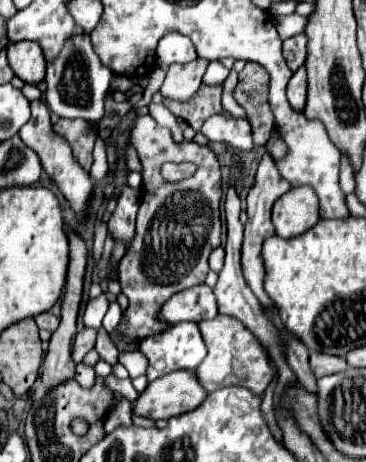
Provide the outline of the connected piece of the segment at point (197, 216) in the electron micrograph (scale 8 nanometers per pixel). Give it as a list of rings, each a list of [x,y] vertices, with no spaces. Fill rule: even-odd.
[[[143,115],[137,119],[137,123],[131,129],[131,145],[137,149],[141,165],[143,165],[143,201],[137,213],[137,233],[135,243],[131,245],[131,255],[125,255],[119,263],[119,279],[123,293],[129,297],[129,309],[127,309],[127,321],[119,325],[121,333],[127,333],[131,337],[149,337],[157,335],[169,325],[161,323],[157,319],[159,309],[163,303],[177,291],[189,289],[193,285],[199,285],[205,281],[209,265],[207,257],[213,251],[213,247],[221,245],[221,219],[219,219],[219,201],[221,201],[221,169],[215,153],[209,147],[201,147],[197,143],[175,143],[171,139],[171,131],[165,127],[159,127],[151,115]],[[165,161],[171,163],[185,163],[191,161],[197,165],[197,171],[177,183],[169,183],[161,177],[161,165]]]

